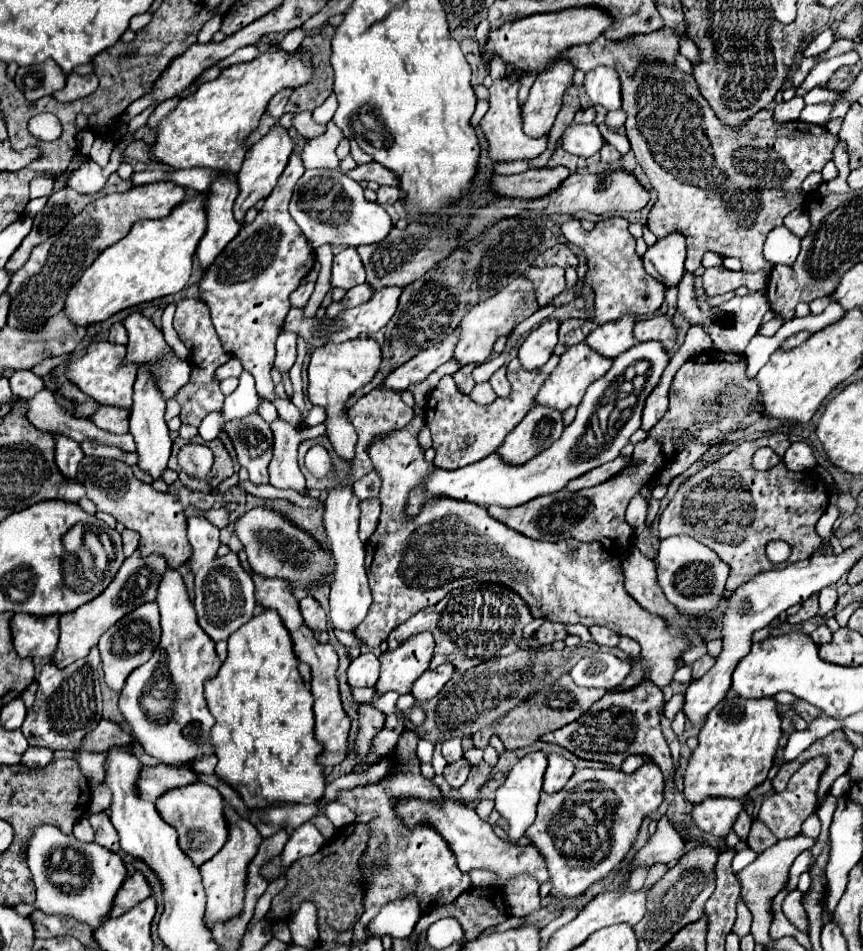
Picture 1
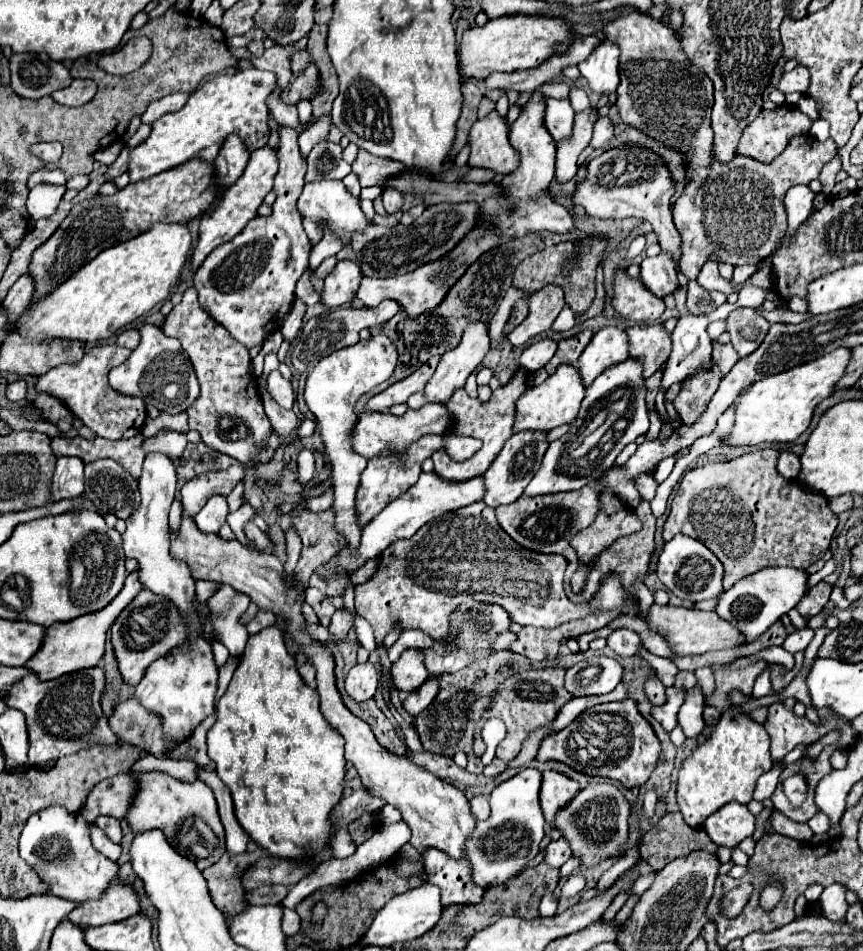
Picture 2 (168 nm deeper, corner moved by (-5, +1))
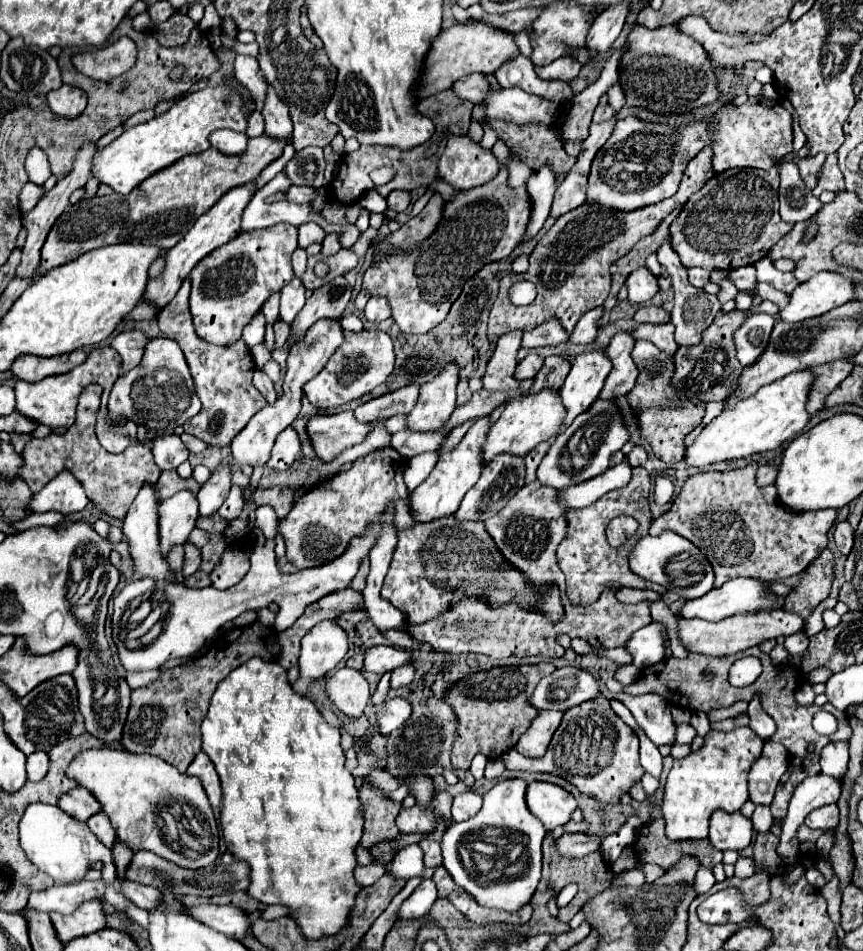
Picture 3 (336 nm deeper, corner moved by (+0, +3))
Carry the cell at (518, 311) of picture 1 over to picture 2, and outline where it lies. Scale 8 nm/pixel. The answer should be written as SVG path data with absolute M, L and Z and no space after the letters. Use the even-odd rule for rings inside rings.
M474 321L464 329L462 341L452 351L444 353L436 373L424 387L430 403L444 403L454 389L462 387L468 375L482 363L490 351L488 327L484 321Z

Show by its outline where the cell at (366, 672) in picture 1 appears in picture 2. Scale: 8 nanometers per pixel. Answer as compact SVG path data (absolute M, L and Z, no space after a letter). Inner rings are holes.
M370 661L358 663L346 675L346 693L354 701L366 701L376 693L378 681L380 681L380 675Z

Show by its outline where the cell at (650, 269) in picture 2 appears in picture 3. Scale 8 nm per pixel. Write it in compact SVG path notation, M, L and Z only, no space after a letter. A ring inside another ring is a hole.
M645 267L633 271L633 273L627 277L625 287L627 287L627 291L629 291L627 301L633 303L633 305L643 305L643 303L647 303L647 301L659 291L657 277L655 277L649 269L645 269Z

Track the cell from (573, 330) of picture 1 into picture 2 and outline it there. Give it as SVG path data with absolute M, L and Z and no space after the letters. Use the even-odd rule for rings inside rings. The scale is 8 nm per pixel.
M584 329L584 331L576 333L576 335L570 337L570 339L562 339L562 341L558 343L556 355L546 363L544 369L546 369L548 373L554 373L560 363L576 363L578 357L582 355L584 347L590 343L592 335L594 335L592 329Z

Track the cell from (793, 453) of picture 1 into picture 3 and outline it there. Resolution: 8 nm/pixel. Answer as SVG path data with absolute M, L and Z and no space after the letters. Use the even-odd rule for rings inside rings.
M761 465L757 469L757 487L773 485L775 477L777 477L777 467L773 467L773 465Z

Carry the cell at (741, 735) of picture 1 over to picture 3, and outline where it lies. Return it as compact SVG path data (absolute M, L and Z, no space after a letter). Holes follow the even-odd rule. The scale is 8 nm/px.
M737 727L727 733L709 731L699 751L677 759L663 787L661 813L665 819L665 835L671 841L705 839L713 811L739 811L749 799L745 793L745 773L749 773L749 765L761 755L761 745L763 741L749 727Z

